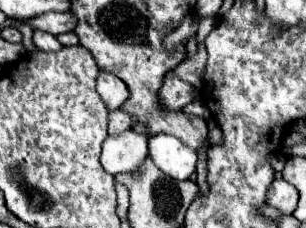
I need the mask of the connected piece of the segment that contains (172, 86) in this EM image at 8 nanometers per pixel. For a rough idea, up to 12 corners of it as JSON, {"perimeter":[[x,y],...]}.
{"perimeter":[[166,74],[158,92],[164,110],[182,110],[194,100],[194,86]]}

